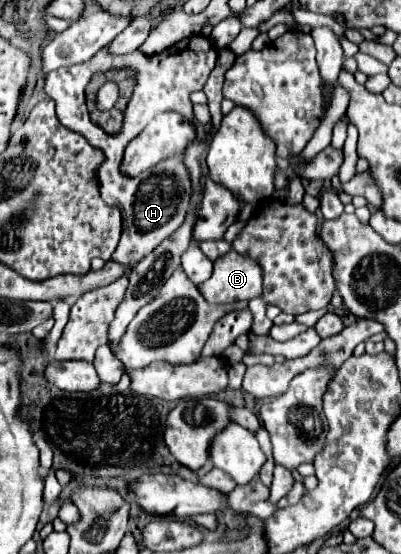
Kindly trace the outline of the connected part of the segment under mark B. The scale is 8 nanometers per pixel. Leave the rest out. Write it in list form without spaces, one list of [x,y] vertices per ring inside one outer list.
[[[229,250],[215,268],[209,280],[201,286],[201,294],[211,304],[227,304],[231,300],[251,300],[261,296],[261,266],[251,256],[241,256]]]

